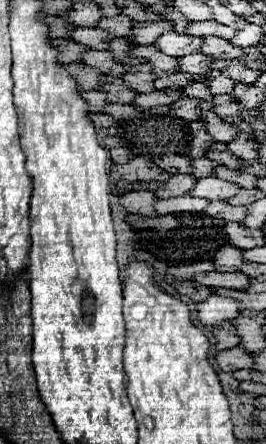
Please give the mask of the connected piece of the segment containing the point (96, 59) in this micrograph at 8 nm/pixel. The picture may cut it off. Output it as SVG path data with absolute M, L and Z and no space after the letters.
M85 51L81 57L83 65L93 67L97 71L101 71L103 75L111 75L111 77L121 77L125 73L125 65L115 63L109 51Z

